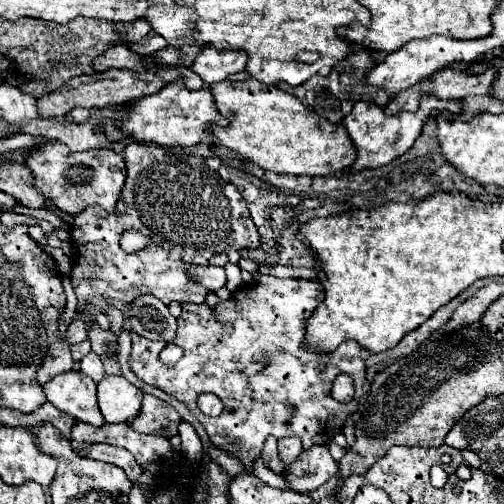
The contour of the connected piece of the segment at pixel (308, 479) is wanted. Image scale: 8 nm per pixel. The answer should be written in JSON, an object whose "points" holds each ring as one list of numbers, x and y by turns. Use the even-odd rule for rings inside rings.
{"points":[[314,445,300,453,294,463,284,469,288,489,296,493,310,493,324,485,338,471,336,461,328,453,328,445]]}

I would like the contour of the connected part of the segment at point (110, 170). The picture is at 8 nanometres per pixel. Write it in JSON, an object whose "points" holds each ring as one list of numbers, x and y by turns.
{"points":[[44,141,30,149,24,157,24,165,34,177,34,187,62,213,76,215,88,205,100,205,108,213,114,211,120,191,126,181,126,163,120,153,110,149,90,149,82,153,70,153,60,141]]}

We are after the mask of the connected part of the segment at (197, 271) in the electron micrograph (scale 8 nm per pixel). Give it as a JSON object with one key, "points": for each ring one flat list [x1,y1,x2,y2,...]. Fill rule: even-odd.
{"points":[[190,267,190,273,194,277,196,283,200,283,202,287,206,287,208,291,218,291,220,287,226,285,226,273,222,267]]}

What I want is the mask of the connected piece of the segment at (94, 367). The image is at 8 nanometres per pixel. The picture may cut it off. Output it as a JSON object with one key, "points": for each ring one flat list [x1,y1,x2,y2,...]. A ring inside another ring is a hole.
{"points":[[90,351,82,361,82,373,86,373,92,381,96,381,96,383,100,383,104,377,106,377,106,373,104,373,104,367,102,367,102,361,100,361,100,357,94,353,94,351]]}

